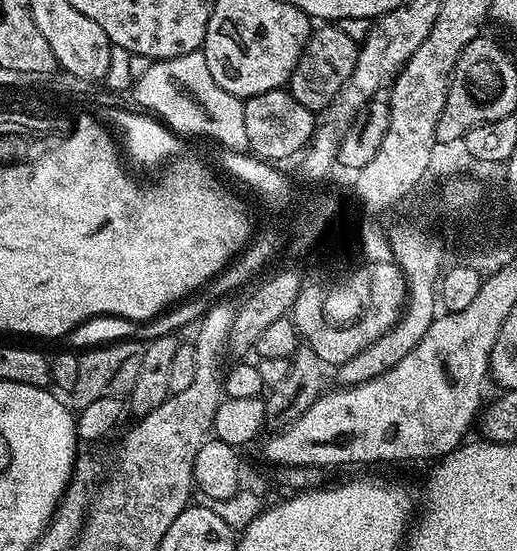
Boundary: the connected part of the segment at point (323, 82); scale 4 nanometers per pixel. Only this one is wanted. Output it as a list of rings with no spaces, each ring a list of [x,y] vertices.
[[[323,24],[312,29],[309,40],[297,60],[297,68],[293,68],[289,83],[289,93],[297,104],[305,104],[313,112],[326,111],[331,101],[339,95],[341,88],[353,76],[353,68],[357,64],[360,43],[350,39],[341,32],[336,24]]]

